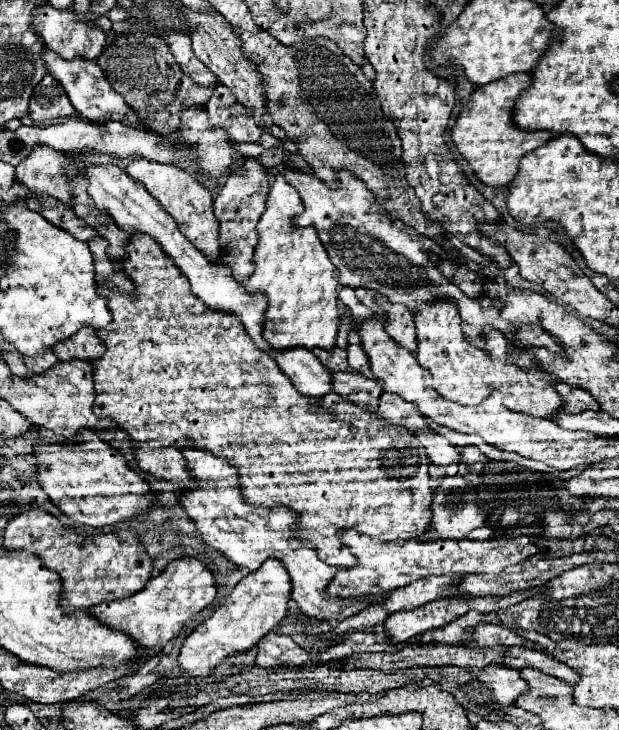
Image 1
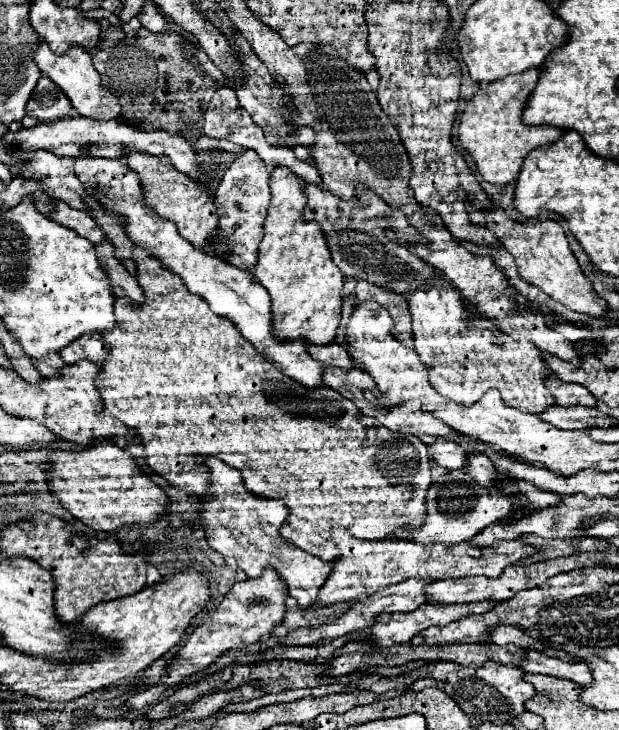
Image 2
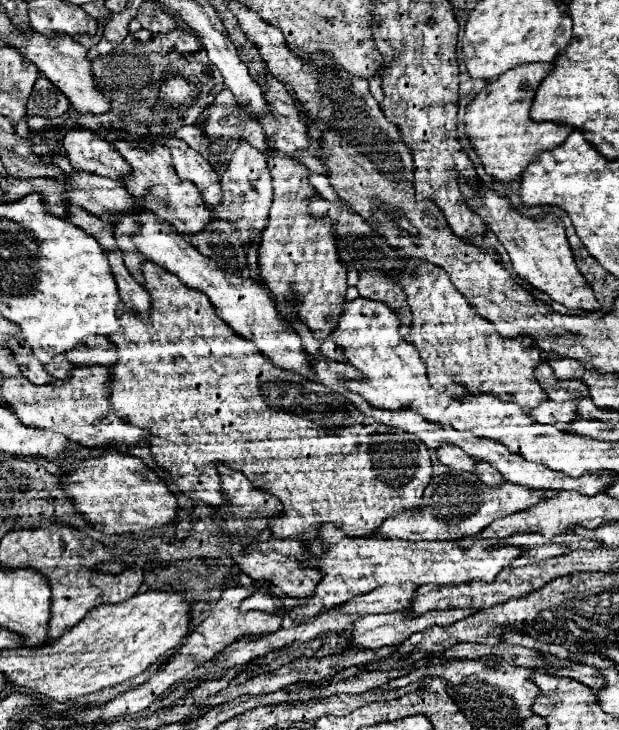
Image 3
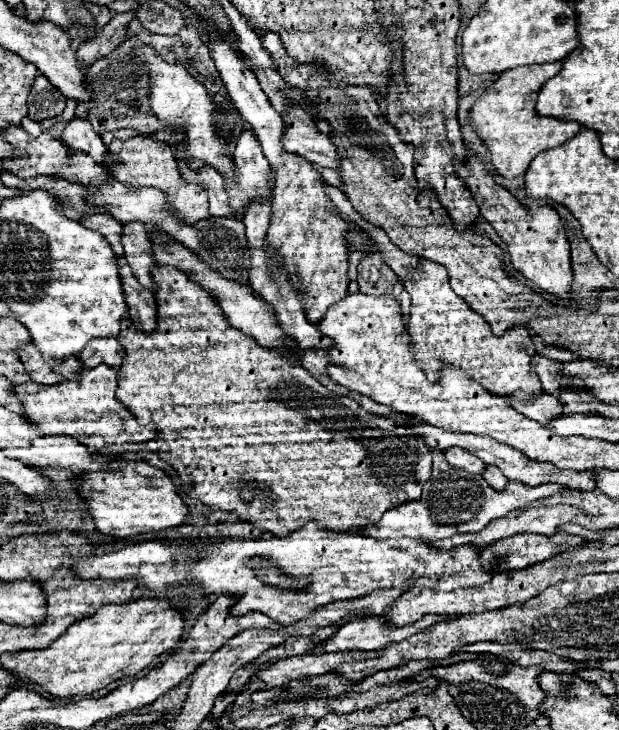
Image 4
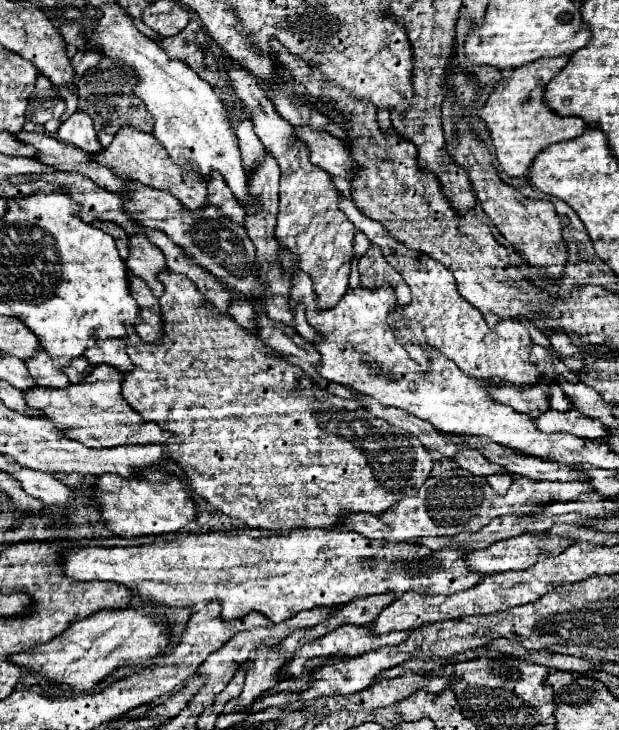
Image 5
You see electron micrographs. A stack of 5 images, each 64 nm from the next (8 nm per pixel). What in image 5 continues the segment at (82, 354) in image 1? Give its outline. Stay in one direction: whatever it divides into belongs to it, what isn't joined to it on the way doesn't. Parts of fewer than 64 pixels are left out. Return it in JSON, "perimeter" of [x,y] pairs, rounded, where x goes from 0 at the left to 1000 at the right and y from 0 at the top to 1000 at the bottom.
{"perimeter":[[[165,466],[155,471],[155,499],[178,499],[187,501],[194,510],[210,507],[210,490],[204,485],[204,468],[200,466]]]}

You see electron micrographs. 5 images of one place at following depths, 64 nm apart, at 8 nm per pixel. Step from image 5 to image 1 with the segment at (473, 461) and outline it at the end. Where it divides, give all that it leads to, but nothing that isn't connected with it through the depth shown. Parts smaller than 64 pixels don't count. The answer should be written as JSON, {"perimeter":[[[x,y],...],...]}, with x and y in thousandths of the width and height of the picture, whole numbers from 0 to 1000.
{"perimeter":[[[675,589],[669,592],[679,603],[679,608],[688,614],[688,622],[698,636],[704,638],[727,638],[740,633],[740,611],[721,608],[717,597],[708,597],[691,589]]]}

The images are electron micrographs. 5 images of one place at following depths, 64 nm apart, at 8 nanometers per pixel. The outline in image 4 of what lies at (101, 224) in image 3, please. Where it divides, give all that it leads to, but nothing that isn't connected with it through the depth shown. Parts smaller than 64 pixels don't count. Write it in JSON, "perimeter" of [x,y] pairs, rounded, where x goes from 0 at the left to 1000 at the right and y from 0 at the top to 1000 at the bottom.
{"perimeter":[[[136,293],[136,299],[129,304],[136,304],[145,315],[162,318],[174,329],[174,334],[181,337],[187,351],[200,348],[197,334],[194,334],[194,321],[197,321],[197,307],[194,304],[187,304],[184,299],[171,299],[165,293]]]}

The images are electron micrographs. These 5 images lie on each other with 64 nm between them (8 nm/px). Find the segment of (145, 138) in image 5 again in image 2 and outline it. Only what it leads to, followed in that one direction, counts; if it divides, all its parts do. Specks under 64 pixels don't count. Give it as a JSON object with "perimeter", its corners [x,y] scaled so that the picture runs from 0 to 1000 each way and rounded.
{"perimeter":[[[210,208],[204,214],[204,225],[213,236],[226,238],[236,279],[249,285],[258,296],[281,301],[291,323],[307,329],[317,340],[326,340],[342,329],[342,318],[352,312],[352,293],[346,285],[342,268],[336,268],[336,263],[317,247],[304,244],[294,236],[284,236],[281,227],[271,227],[268,219],[252,214]]]}

